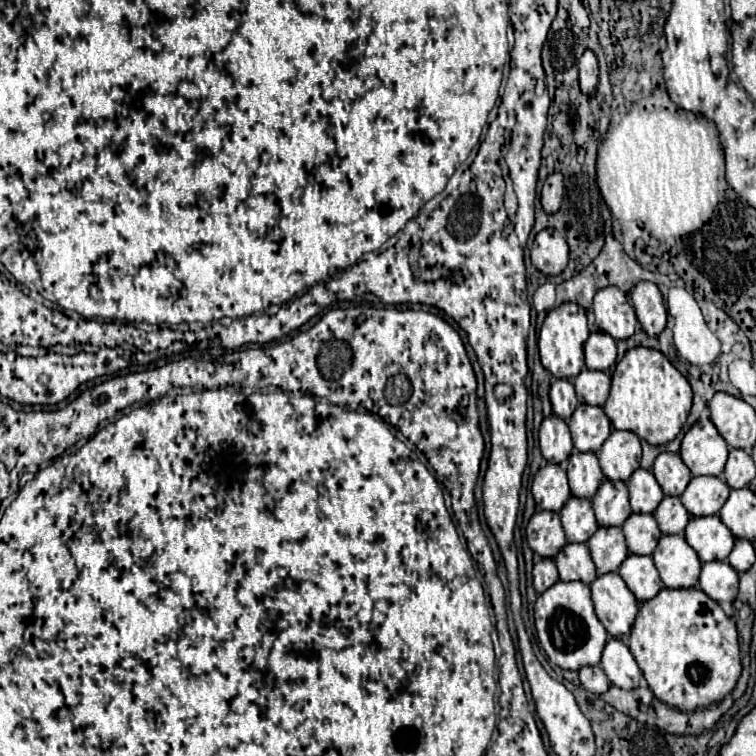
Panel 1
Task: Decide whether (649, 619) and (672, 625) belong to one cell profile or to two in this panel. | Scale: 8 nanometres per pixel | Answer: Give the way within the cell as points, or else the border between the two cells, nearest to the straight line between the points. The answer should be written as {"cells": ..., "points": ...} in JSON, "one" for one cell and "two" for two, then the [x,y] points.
{"cells":"one","points":[[666,617]]}

